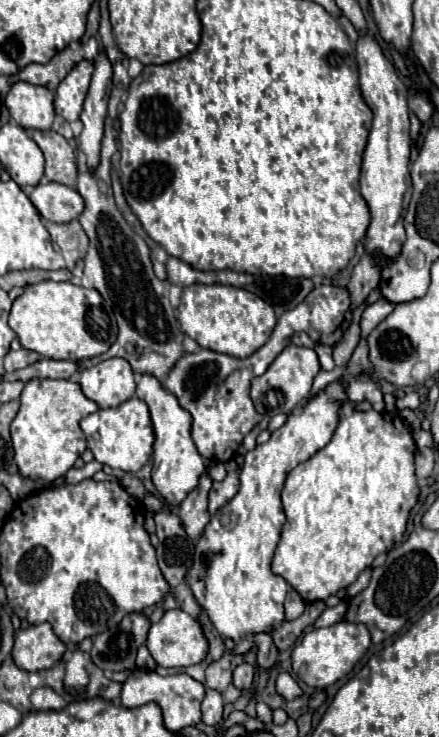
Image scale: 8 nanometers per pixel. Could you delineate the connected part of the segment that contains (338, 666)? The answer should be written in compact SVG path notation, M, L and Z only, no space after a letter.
M342 620L328 628L314 628L308 634L304 634L304 638L292 650L292 668L294 674L308 686L326 688L336 680L344 678L356 666L356 662L366 654L368 646L370 646L370 632L364 624Z

